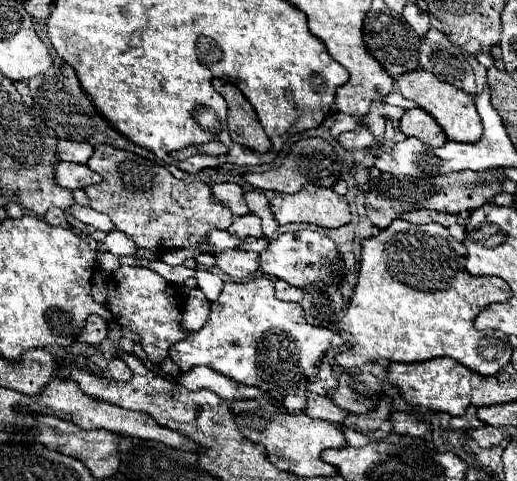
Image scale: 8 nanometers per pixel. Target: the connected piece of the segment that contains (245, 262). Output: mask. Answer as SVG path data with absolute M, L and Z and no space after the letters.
M226 250L216 256L216 266L232 276L232 278L246 278L254 274L258 266L258 254L256 252L244 252L244 250Z

